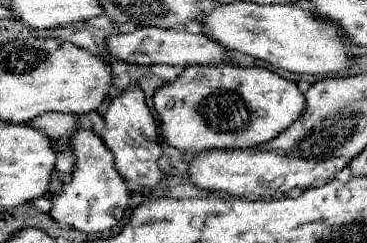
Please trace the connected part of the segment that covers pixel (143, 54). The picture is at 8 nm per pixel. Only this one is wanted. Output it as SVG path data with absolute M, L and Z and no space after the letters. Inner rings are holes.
M141 27L135 33L127 35L115 35L107 39L107 49L113 57L129 61L129 63L145 63L145 65L221 65L229 63L227 49L219 43L211 41L203 33L187 33L187 31L175 31L175 29L155 29L155 27Z

